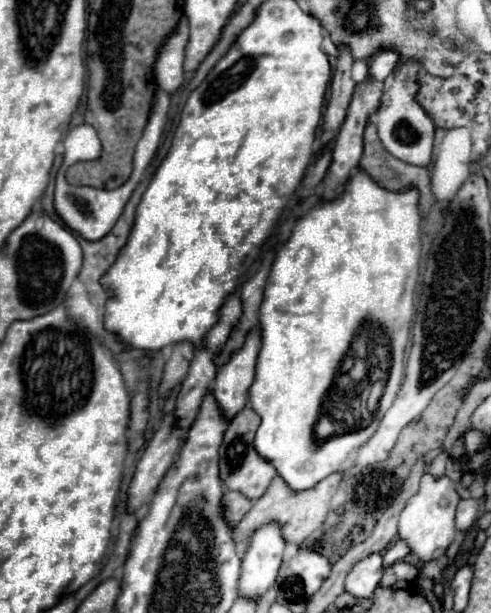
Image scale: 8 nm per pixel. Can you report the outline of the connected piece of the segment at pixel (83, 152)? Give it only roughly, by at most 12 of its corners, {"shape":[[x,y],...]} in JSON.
{"shape":[[88,123],[66,133],[66,171],[78,161],[94,161],[102,153],[98,133]]}

